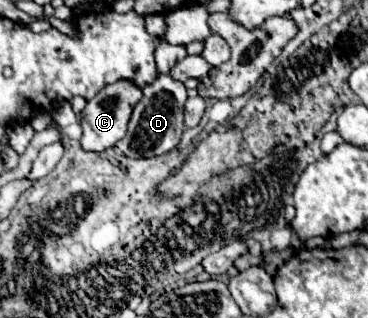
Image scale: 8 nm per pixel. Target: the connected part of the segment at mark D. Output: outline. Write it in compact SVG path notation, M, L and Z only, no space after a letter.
M160 39L160 45L156 47L156 67L158 67L158 79L152 85L146 85L142 89L144 97L142 101L134 107L130 121L128 121L128 131L124 135L124 139L120 139L116 145L118 149L126 155L126 157L156 157L162 153L168 153L170 149L174 149L180 143L182 131L184 131L184 115L182 115L182 107L188 99L186 95L186 87L180 81L170 79L168 71L174 63L178 63L178 59L184 59L186 47L184 45L170 45L166 39Z

